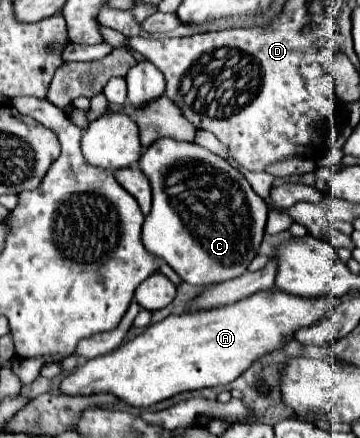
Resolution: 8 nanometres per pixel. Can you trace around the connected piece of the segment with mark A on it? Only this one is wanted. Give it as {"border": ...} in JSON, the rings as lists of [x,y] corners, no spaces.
{"border":[[[278,289],[258,291],[232,305],[168,315],[148,325],[118,349],[88,359],[60,381],[64,395],[112,393],[132,407],[150,407],[182,391],[234,381],[252,361],[286,343],[296,329],[316,323],[338,303],[336,297],[304,299]]]}

